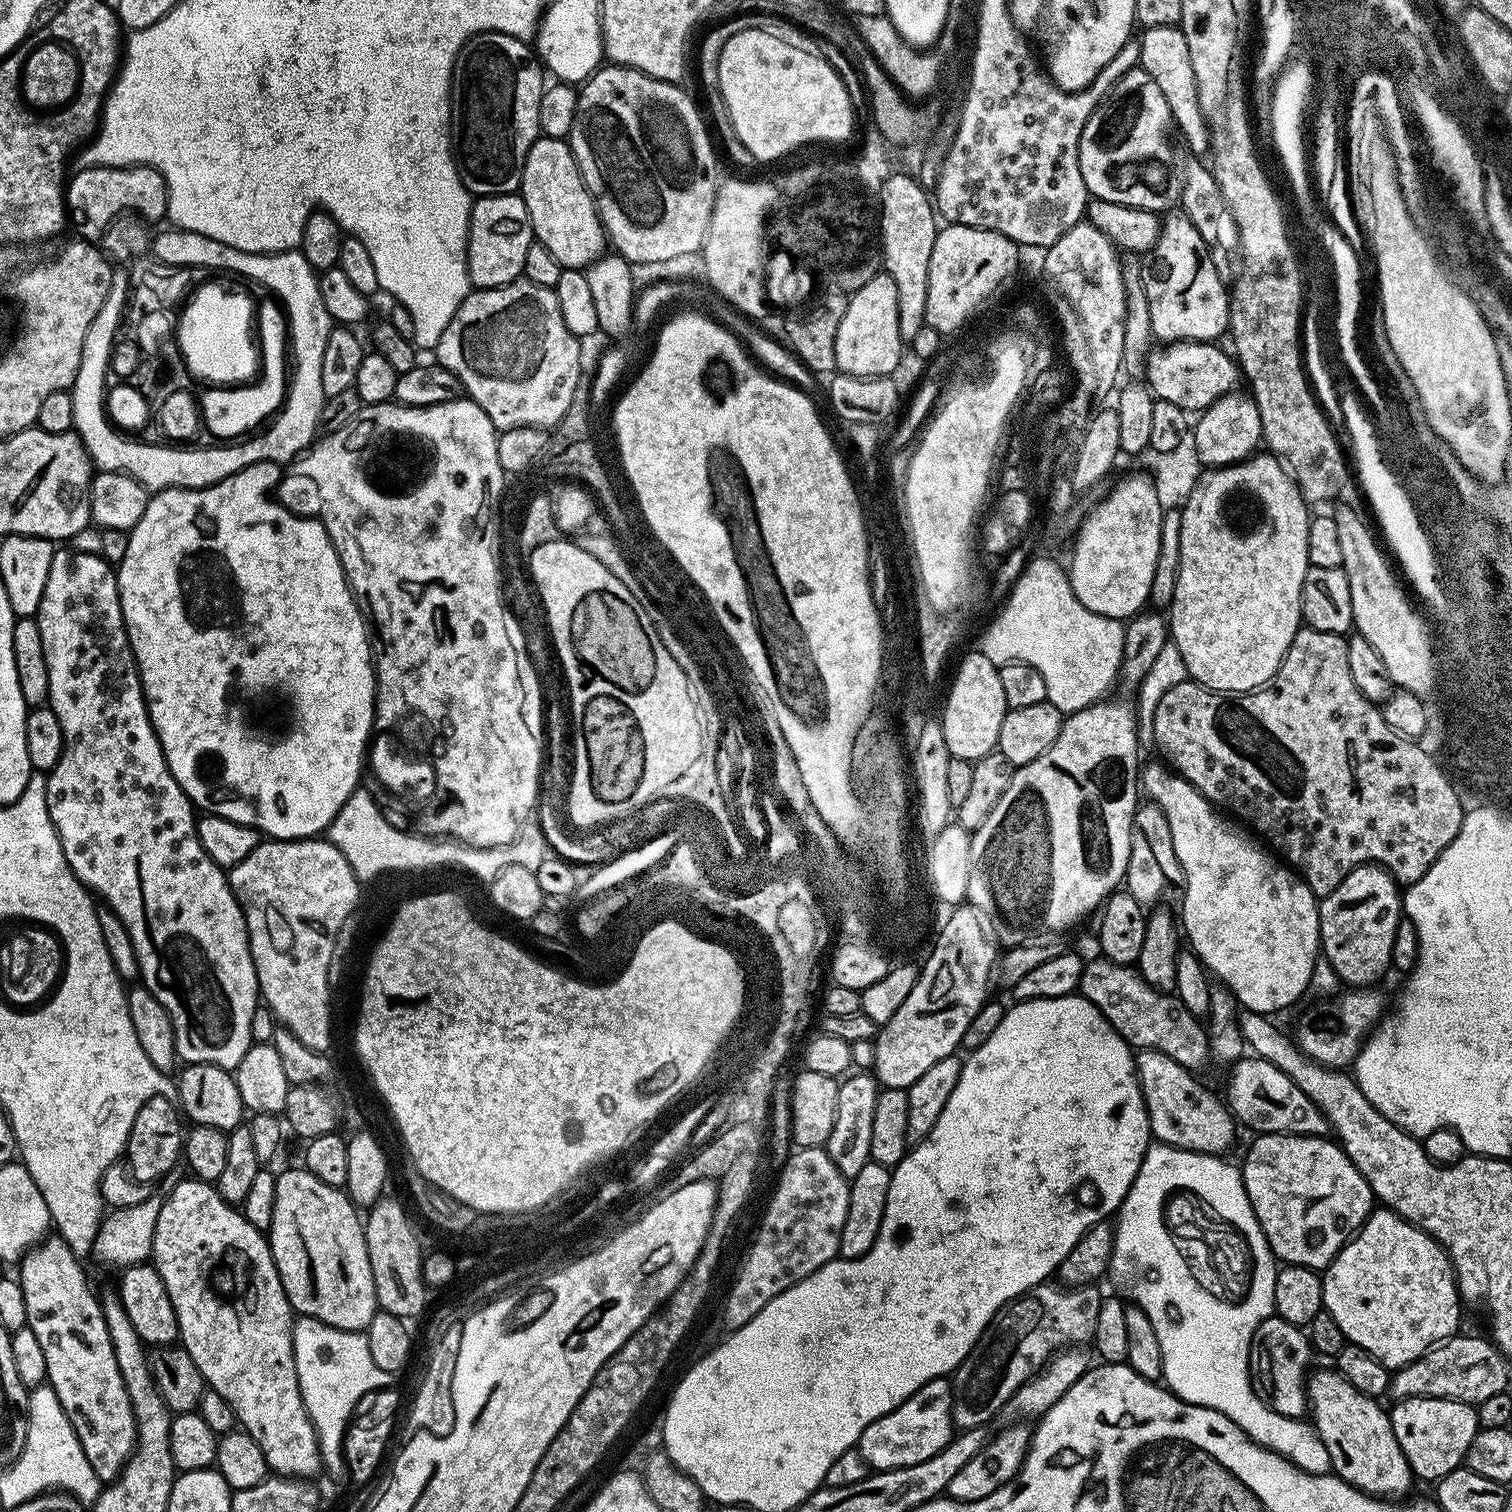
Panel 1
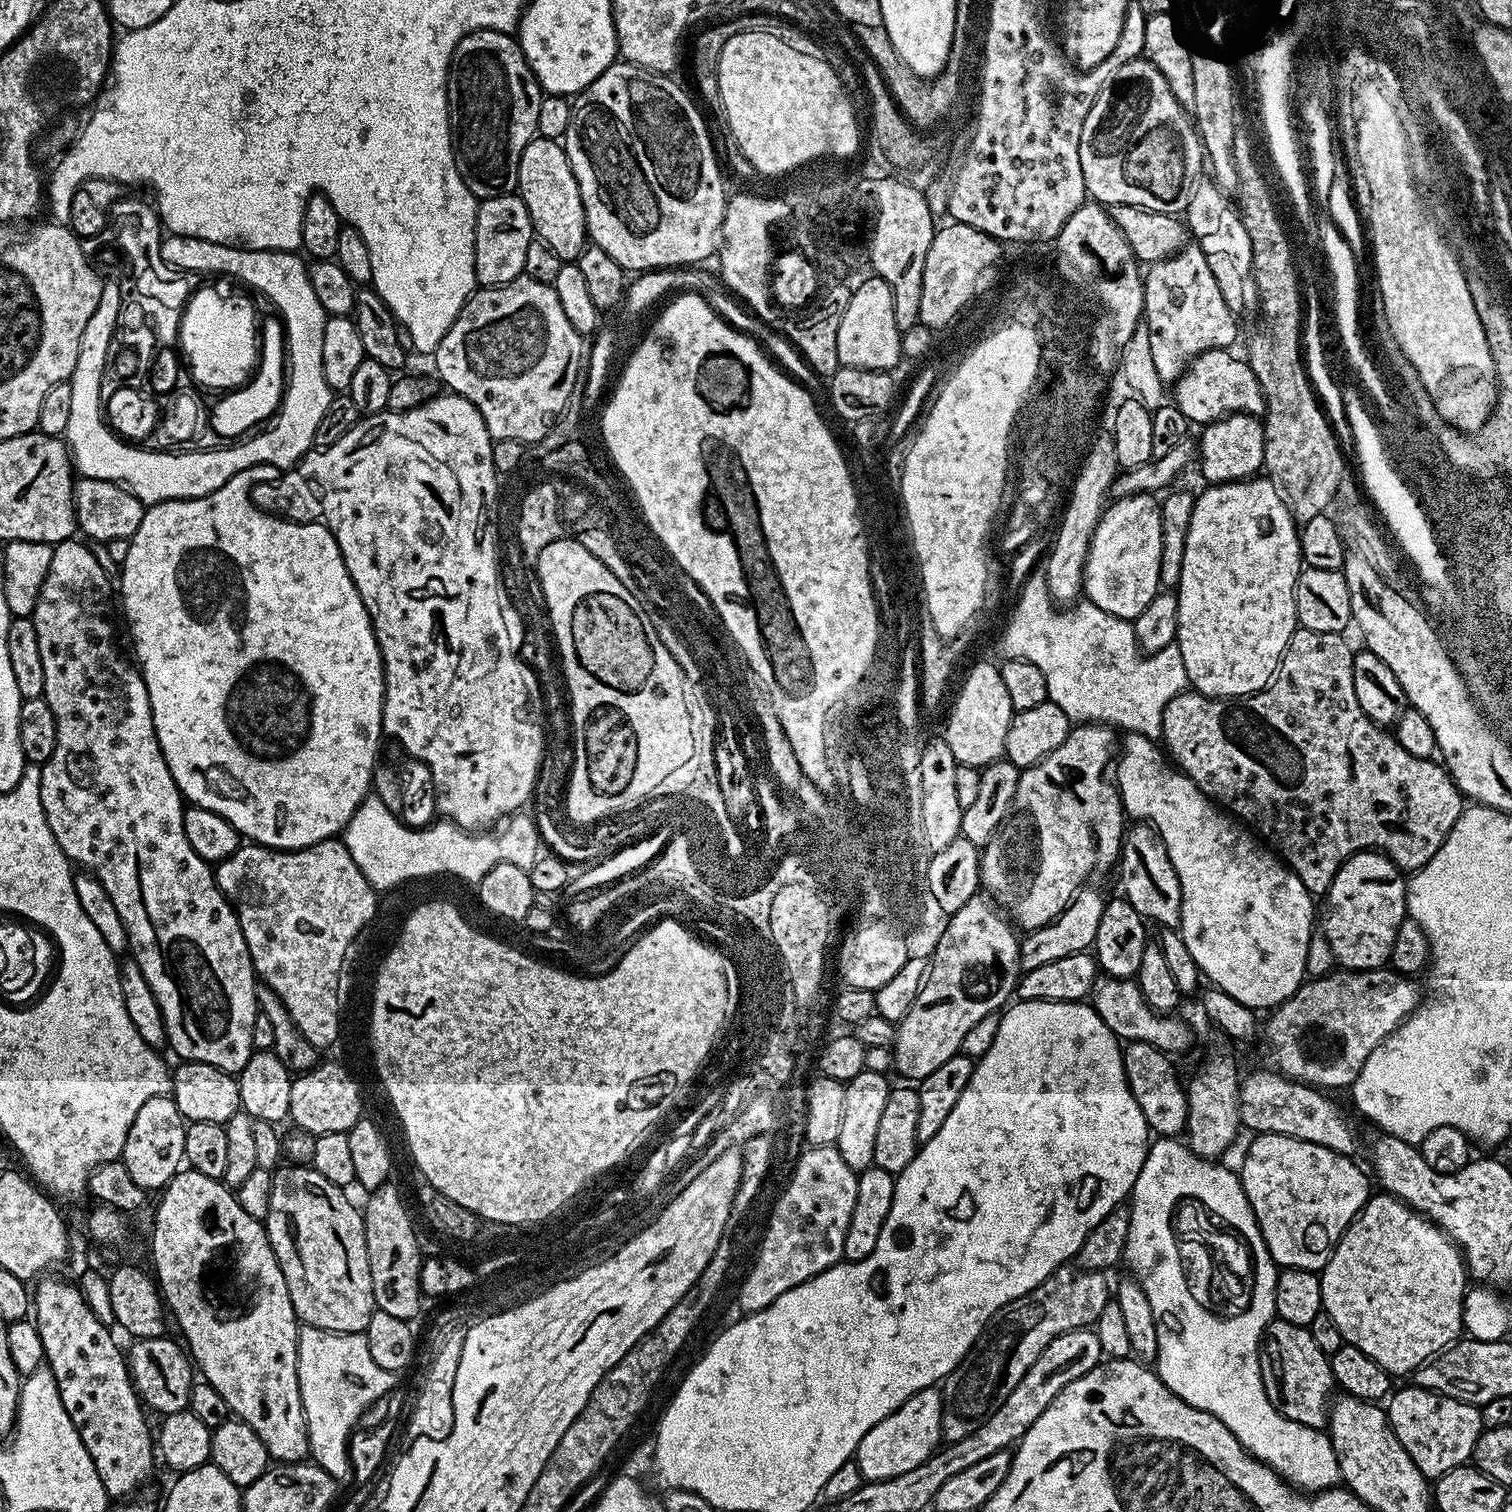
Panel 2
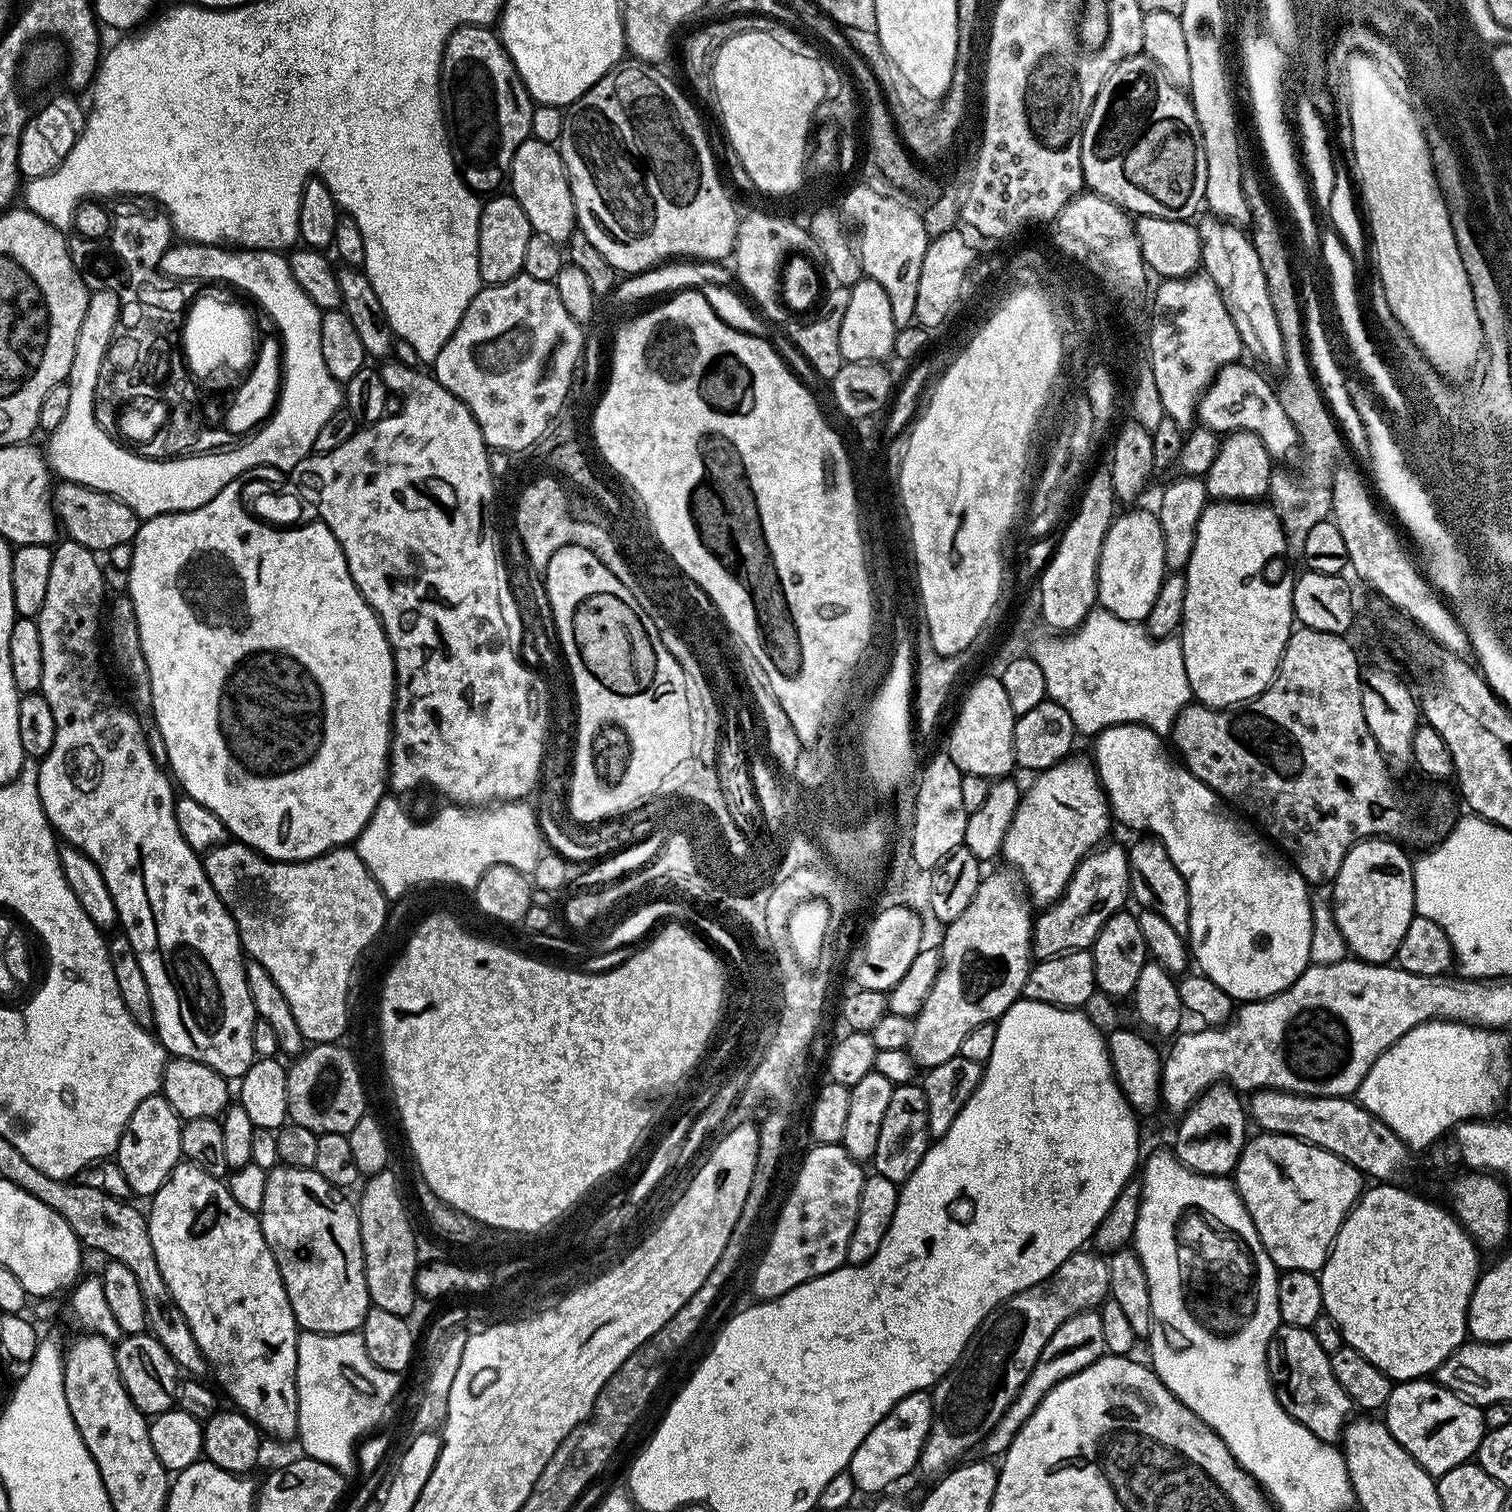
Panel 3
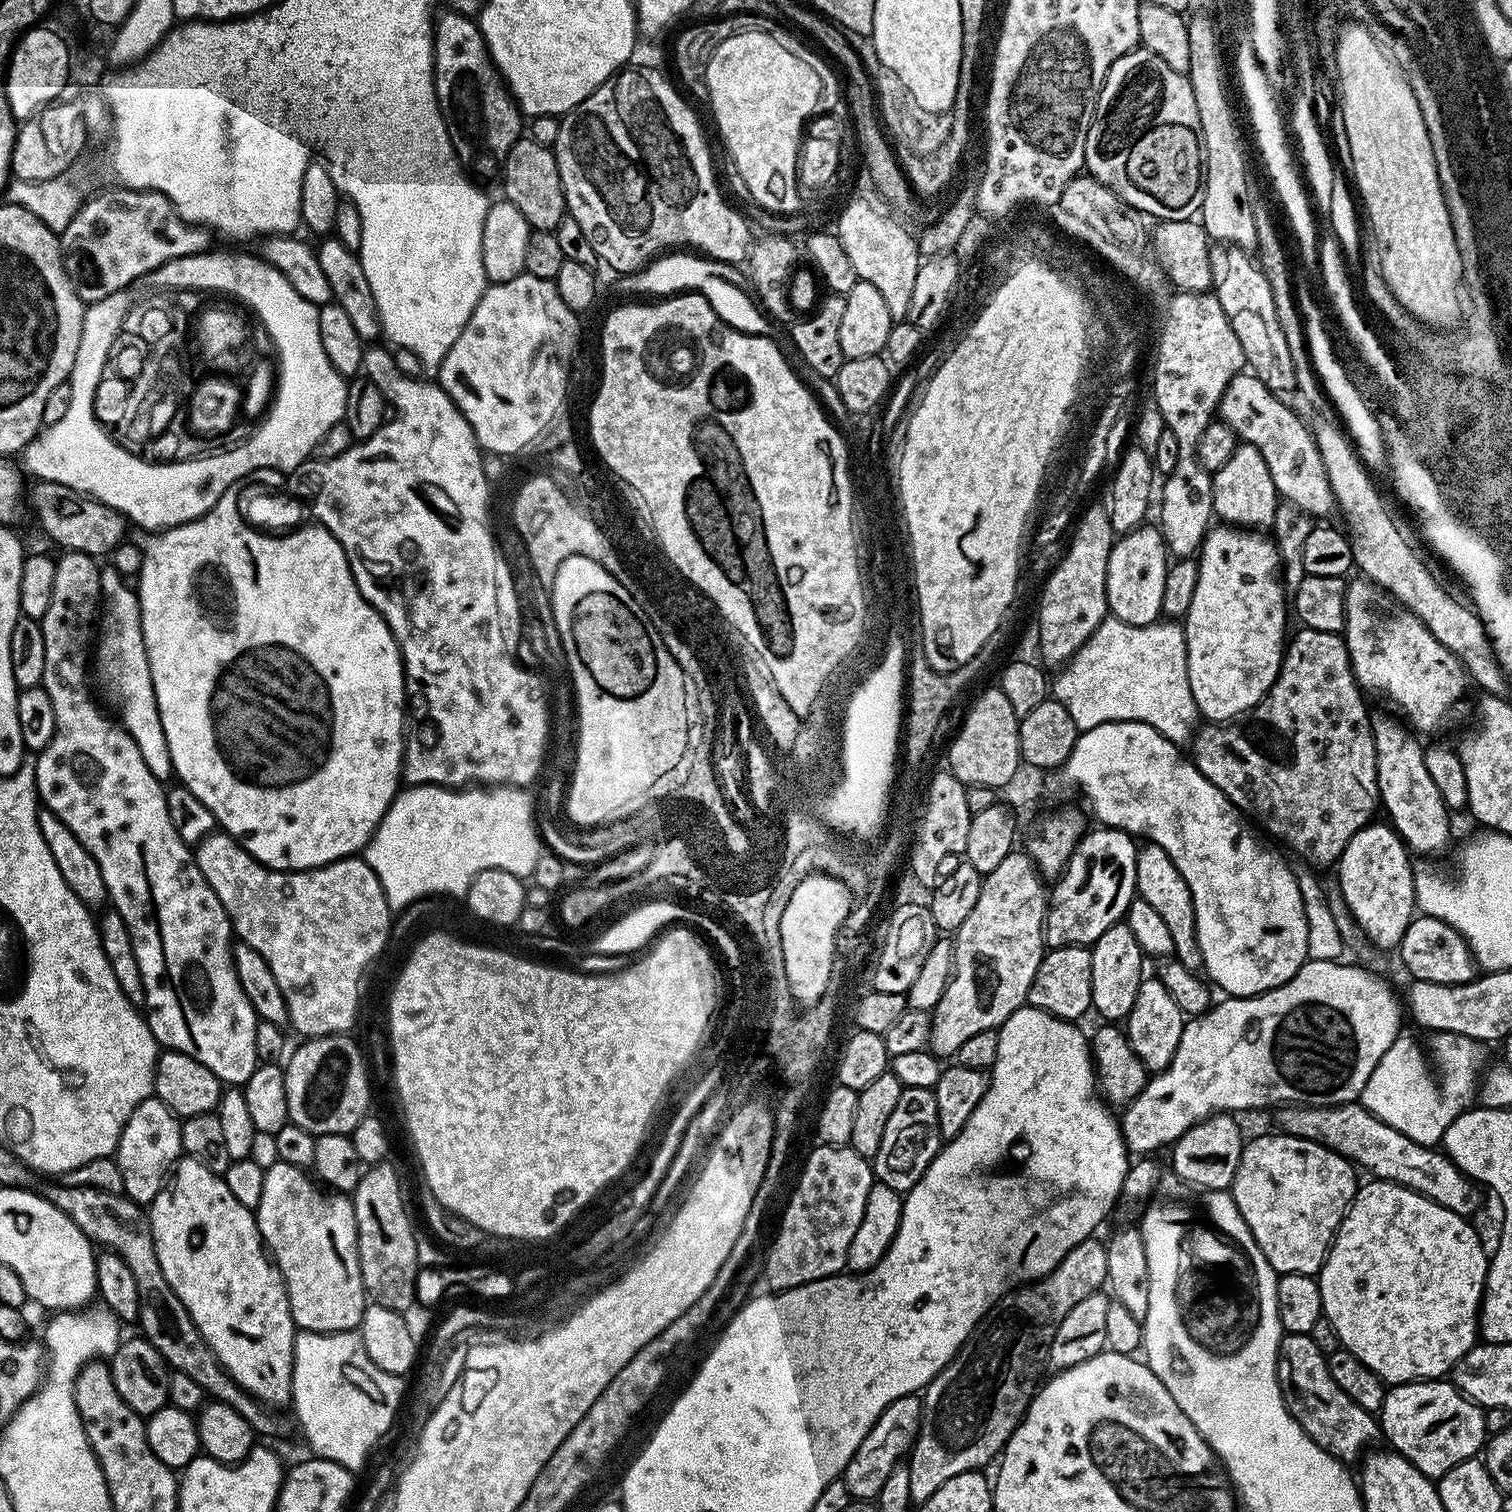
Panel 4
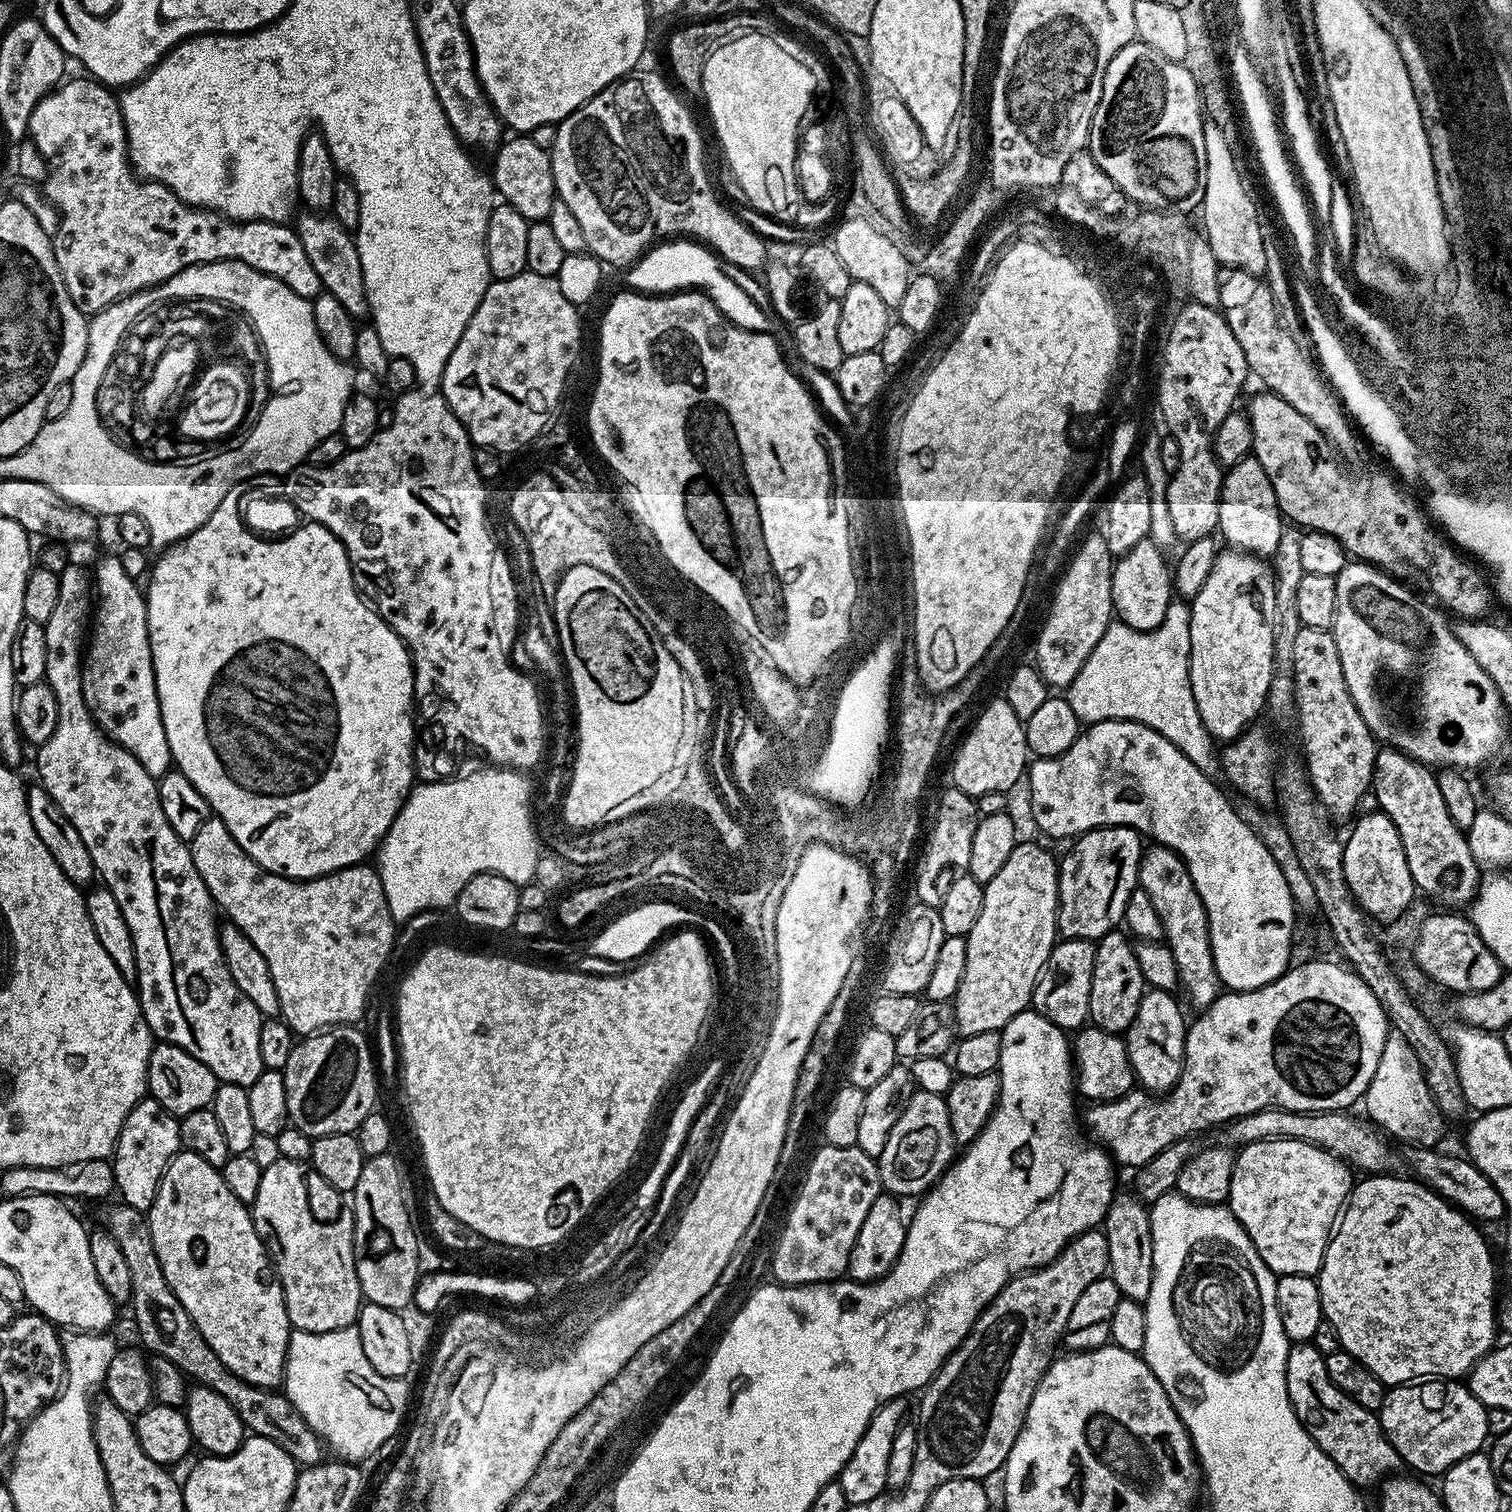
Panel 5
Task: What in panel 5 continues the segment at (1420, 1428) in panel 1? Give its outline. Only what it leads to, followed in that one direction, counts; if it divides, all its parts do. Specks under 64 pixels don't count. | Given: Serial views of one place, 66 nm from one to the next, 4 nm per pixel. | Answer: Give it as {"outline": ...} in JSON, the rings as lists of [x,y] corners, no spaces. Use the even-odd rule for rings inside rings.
{"outline":[[[1425,1378],[1419,1382],[1389,1387],[1378,1415],[1384,1437],[1392,1443],[1401,1461],[1405,1465],[1409,1464],[1413,1473],[1423,1474],[1425,1477],[1439,1477],[1462,1458],[1481,1451],[1489,1439],[1488,1409],[1481,1400],[1474,1398],[1467,1383],[1456,1378]]]}

